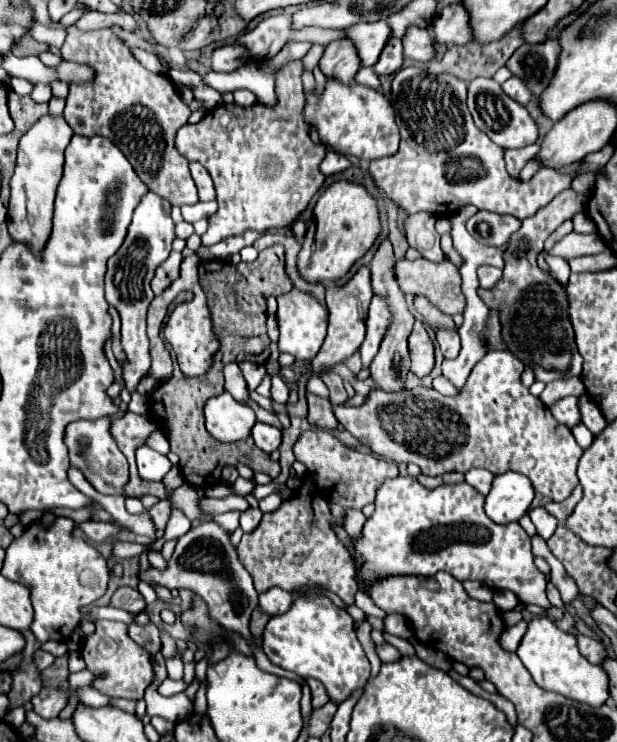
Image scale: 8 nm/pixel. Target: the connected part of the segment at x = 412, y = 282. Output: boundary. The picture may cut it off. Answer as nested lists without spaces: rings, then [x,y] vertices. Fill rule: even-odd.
[[[400,259],[394,265],[394,277],[404,295],[408,295],[408,293],[422,295],[430,301],[432,307],[436,307],[438,311],[442,311],[446,315],[464,313],[464,309],[466,309],[466,297],[462,293],[462,279],[460,279],[460,273],[454,267],[454,263],[450,263],[450,261],[432,263],[426,259],[416,259],[416,261]]]

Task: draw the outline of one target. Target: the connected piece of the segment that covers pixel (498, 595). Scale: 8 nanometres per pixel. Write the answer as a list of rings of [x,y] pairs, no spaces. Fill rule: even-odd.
[[[494,591],[494,605],[500,609],[500,611],[512,611],[514,607],[518,607],[520,599],[512,595],[512,591]]]

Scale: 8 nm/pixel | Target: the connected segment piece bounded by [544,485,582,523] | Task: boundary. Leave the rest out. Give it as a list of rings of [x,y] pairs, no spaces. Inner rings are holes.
[[[578,485],[576,489],[574,489],[574,493],[564,501],[564,503],[548,503],[548,505],[544,505],[544,507],[548,507],[548,513],[552,513],[560,523],[564,523],[564,519],[568,519],[570,517],[570,513],[574,511],[574,507],[576,507],[576,503],[582,499],[582,487]]]

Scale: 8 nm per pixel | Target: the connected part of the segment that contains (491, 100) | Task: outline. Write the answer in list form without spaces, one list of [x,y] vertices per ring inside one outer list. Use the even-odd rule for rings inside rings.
[[[480,77],[468,85],[468,109],[474,117],[476,127],[482,129],[500,147],[506,147],[506,149],[526,147],[526,145],[536,143],[540,137],[538,125],[526,111],[526,107],[522,107],[520,103],[516,103],[508,95],[504,95],[502,87],[494,79]]]

